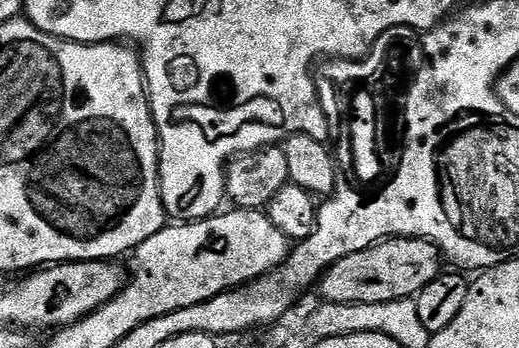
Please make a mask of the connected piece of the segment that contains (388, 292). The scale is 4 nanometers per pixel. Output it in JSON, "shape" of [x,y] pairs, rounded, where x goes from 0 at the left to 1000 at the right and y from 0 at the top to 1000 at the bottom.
{"shape":[[[742,687],[696,727],[672,727],[640,761],[611,816],[632,871],[748,871],[790,859],[850,787],[850,724],[825,687]]]}

